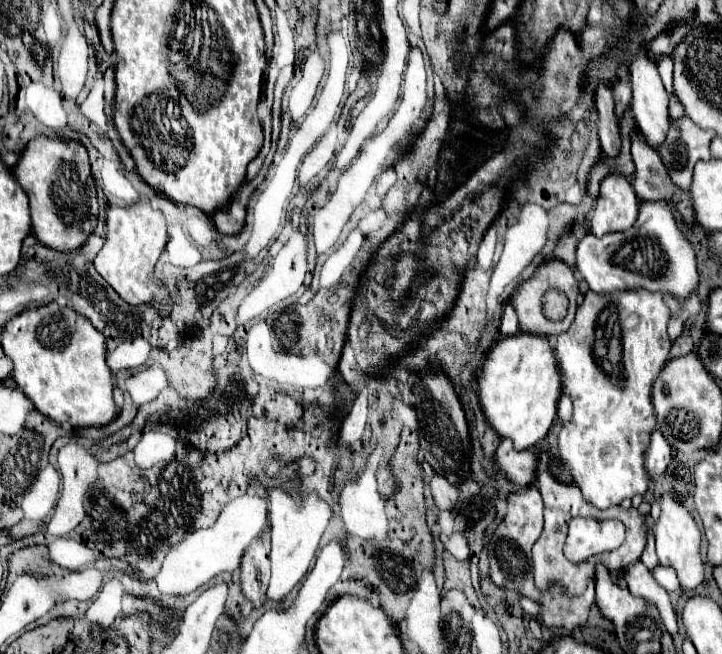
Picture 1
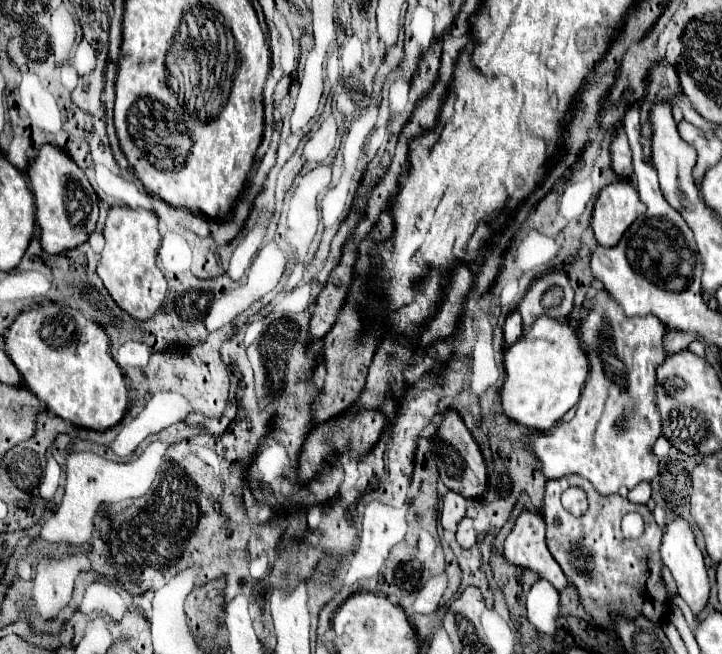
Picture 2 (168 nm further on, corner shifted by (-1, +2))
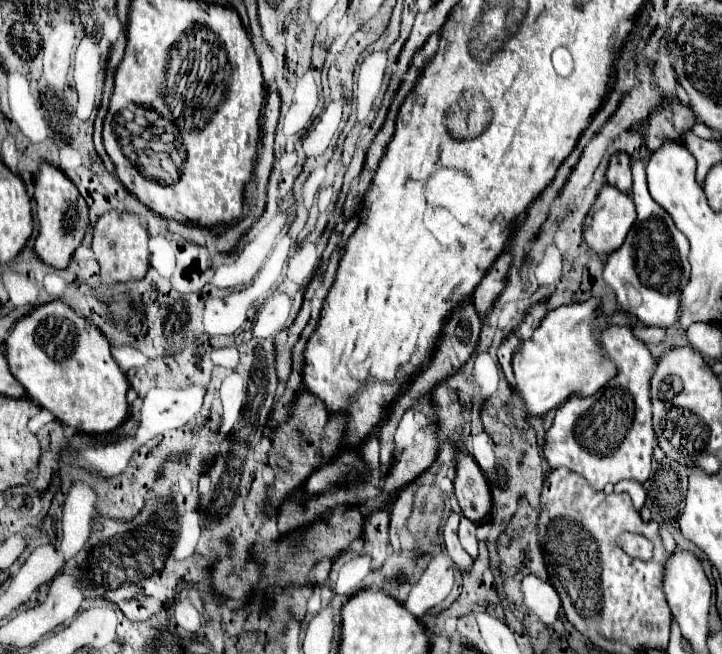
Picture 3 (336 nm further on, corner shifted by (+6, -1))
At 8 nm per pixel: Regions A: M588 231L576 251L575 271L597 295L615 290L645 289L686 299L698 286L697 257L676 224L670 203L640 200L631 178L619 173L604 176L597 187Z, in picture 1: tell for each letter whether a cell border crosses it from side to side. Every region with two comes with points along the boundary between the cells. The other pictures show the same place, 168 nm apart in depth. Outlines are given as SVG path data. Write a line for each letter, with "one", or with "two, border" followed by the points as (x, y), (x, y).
A: two, border (641, 200), (636, 220), (628, 229), (609, 232), (599, 236), (587, 231)

